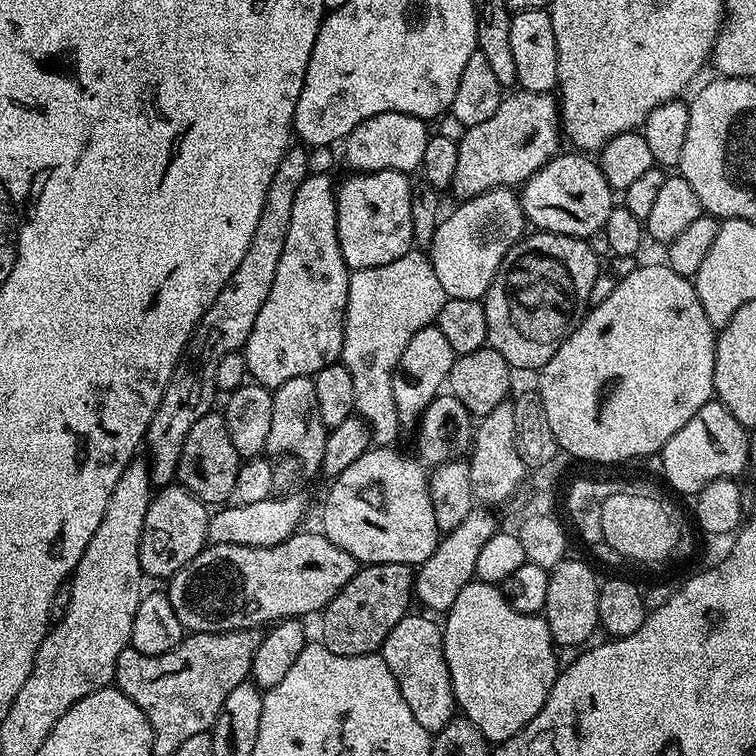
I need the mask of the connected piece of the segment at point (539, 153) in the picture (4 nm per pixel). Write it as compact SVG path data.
M512 90L501 99L494 118L464 128L462 134L464 137L459 137L456 146L458 162L454 166L450 192L466 201L491 188L523 185L561 151L560 105L557 97L547 92Z

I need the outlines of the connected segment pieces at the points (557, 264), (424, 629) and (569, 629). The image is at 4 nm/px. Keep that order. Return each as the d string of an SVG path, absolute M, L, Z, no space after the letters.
M532 230L502 258L492 279L492 285L482 298L486 310L487 347L498 350L506 358L509 368L535 373L544 368L558 350L558 346L573 332L589 311L590 289L594 278L601 275L601 261L590 250L587 239L563 236L543 230Z
M406 615L398 622L398 626L394 626L394 630L390 630L382 655L386 666L390 666L390 674L394 674L398 690L402 690L402 698L406 698L406 706L410 706L414 719L422 725L422 730L435 734L450 723L458 709L450 682L450 670L446 666L441 625L437 621L435 624L431 615L420 615L424 616Z
M566 558L548 573L550 587L546 589L546 606L543 617L548 621L552 642L557 646L570 647L573 650L587 645L595 632L598 632L598 594L600 584L592 573L592 568L584 560Z

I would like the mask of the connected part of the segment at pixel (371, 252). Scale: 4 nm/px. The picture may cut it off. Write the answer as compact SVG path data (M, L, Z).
M382 170L349 175L349 180L339 181L336 188L336 217L338 218L338 246L349 269L386 266L413 251L410 194L413 181L403 172Z

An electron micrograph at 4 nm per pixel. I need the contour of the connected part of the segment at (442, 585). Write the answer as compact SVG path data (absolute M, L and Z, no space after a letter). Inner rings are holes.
M473 506L459 526L454 526L452 532L441 535L434 554L430 554L430 558L426 558L426 562L415 569L414 596L418 604L424 607L421 609L432 614L446 614L450 606L454 606L454 598L458 598L462 586L472 583L478 566L478 553L482 551L485 542L498 531L495 518L488 512L491 511L487 507Z

